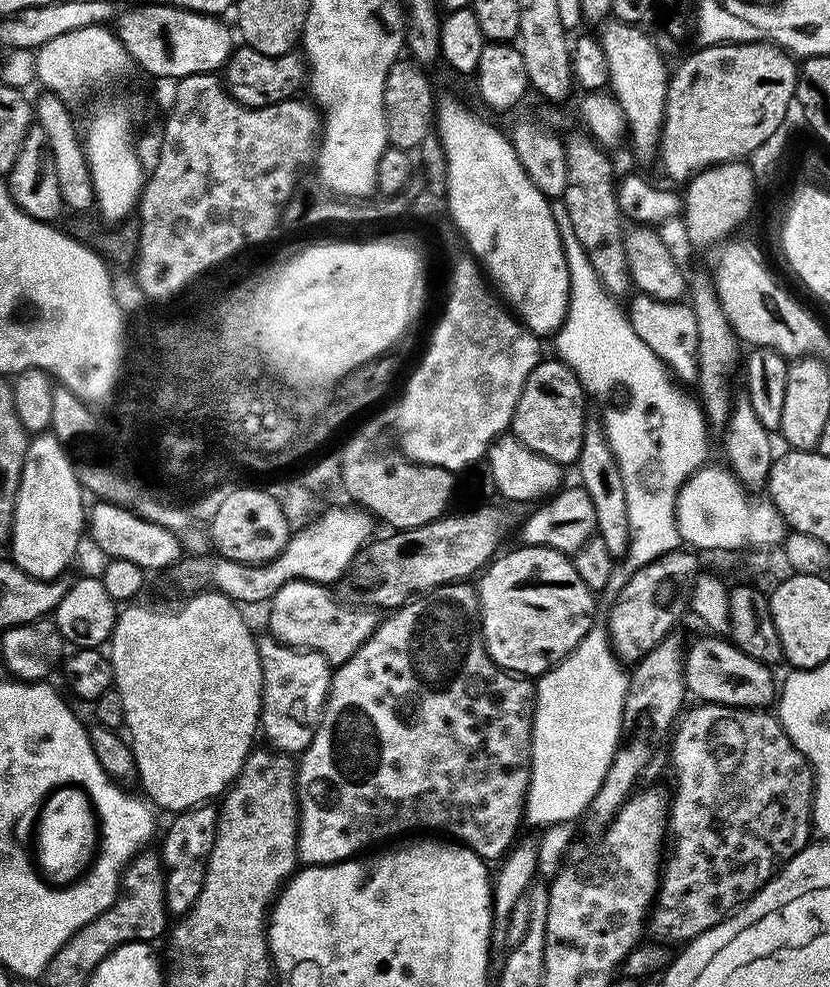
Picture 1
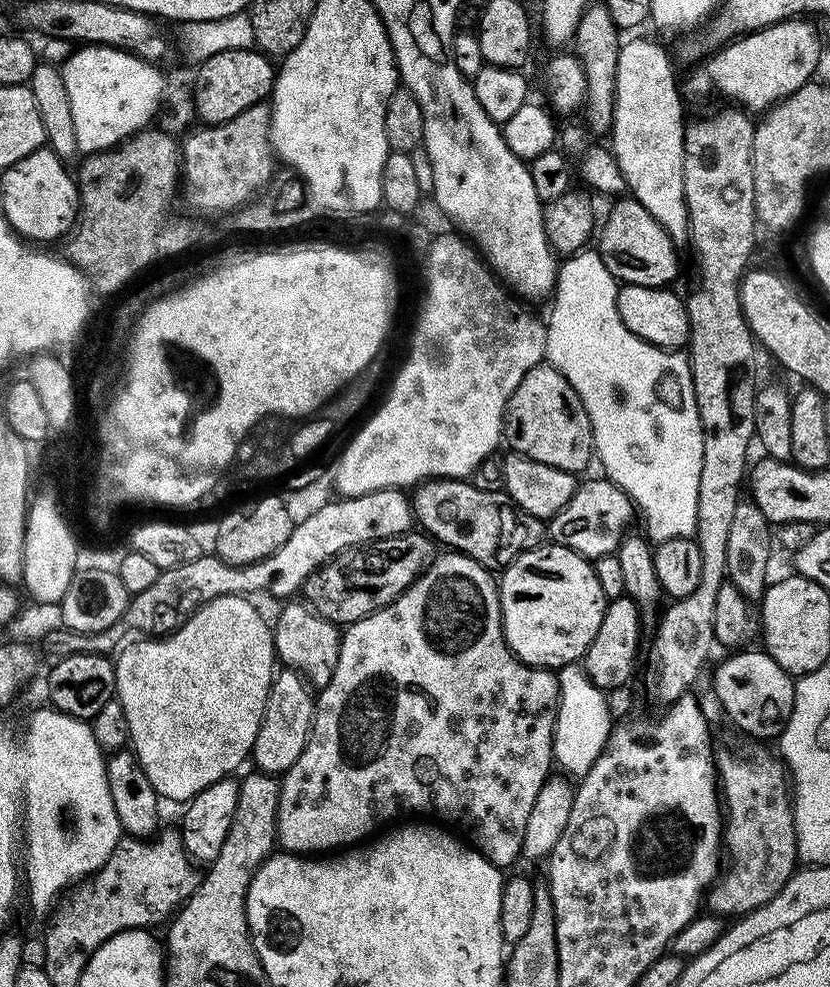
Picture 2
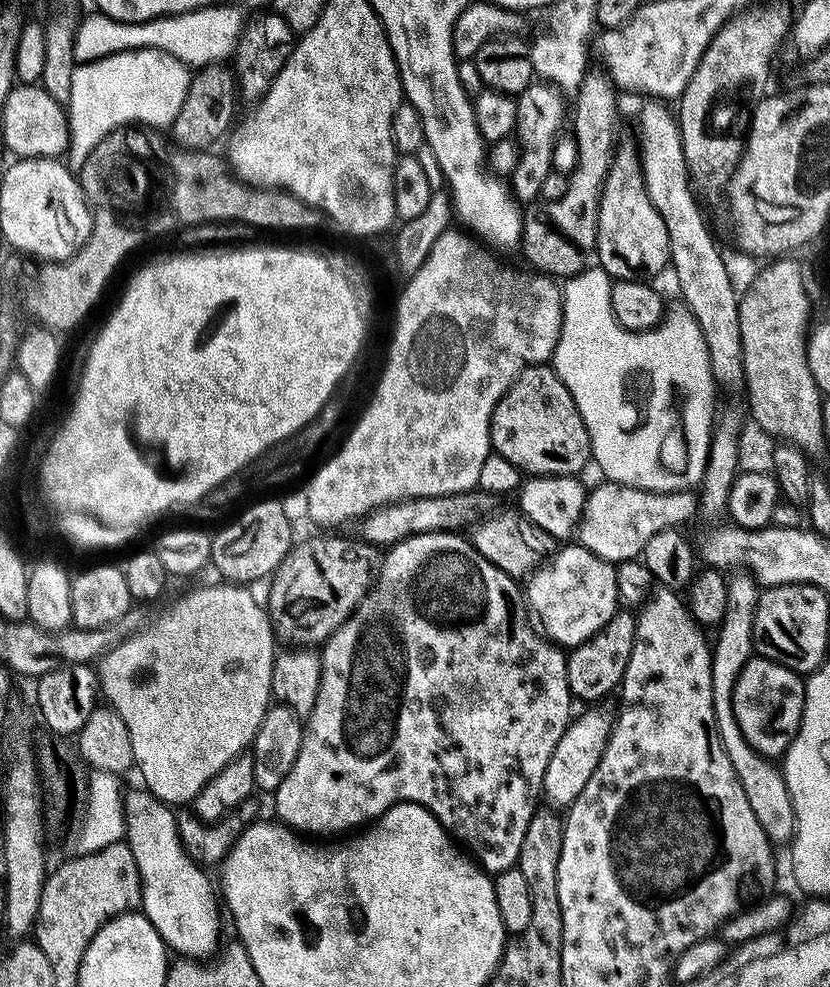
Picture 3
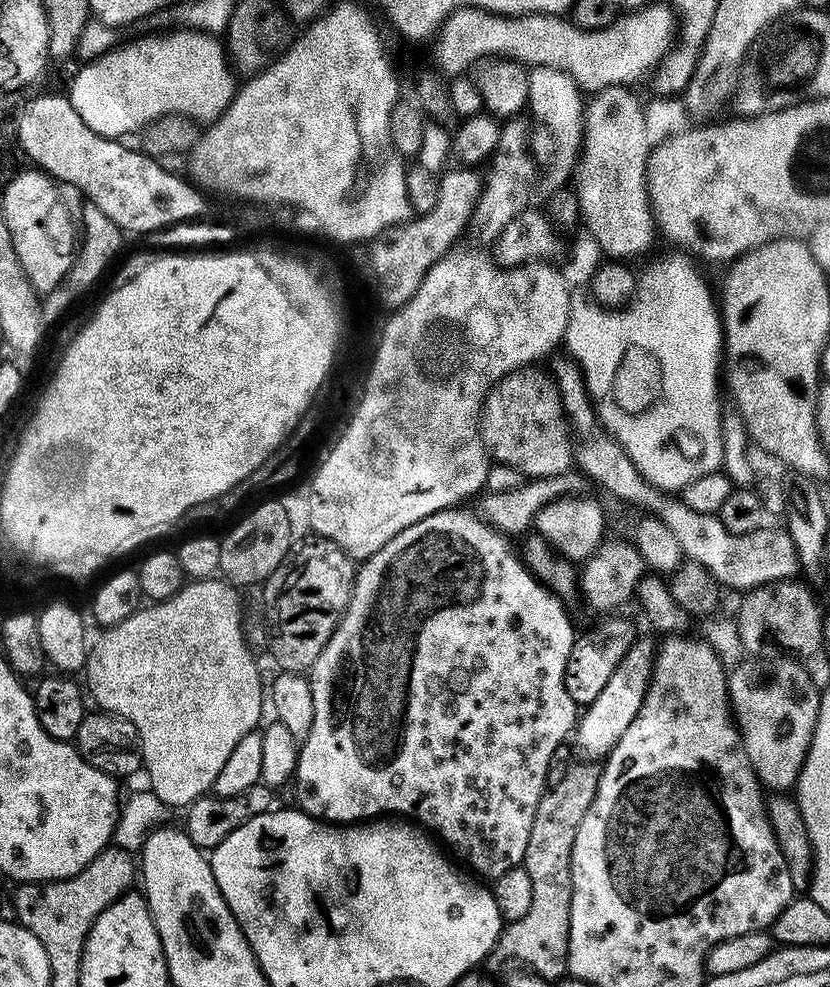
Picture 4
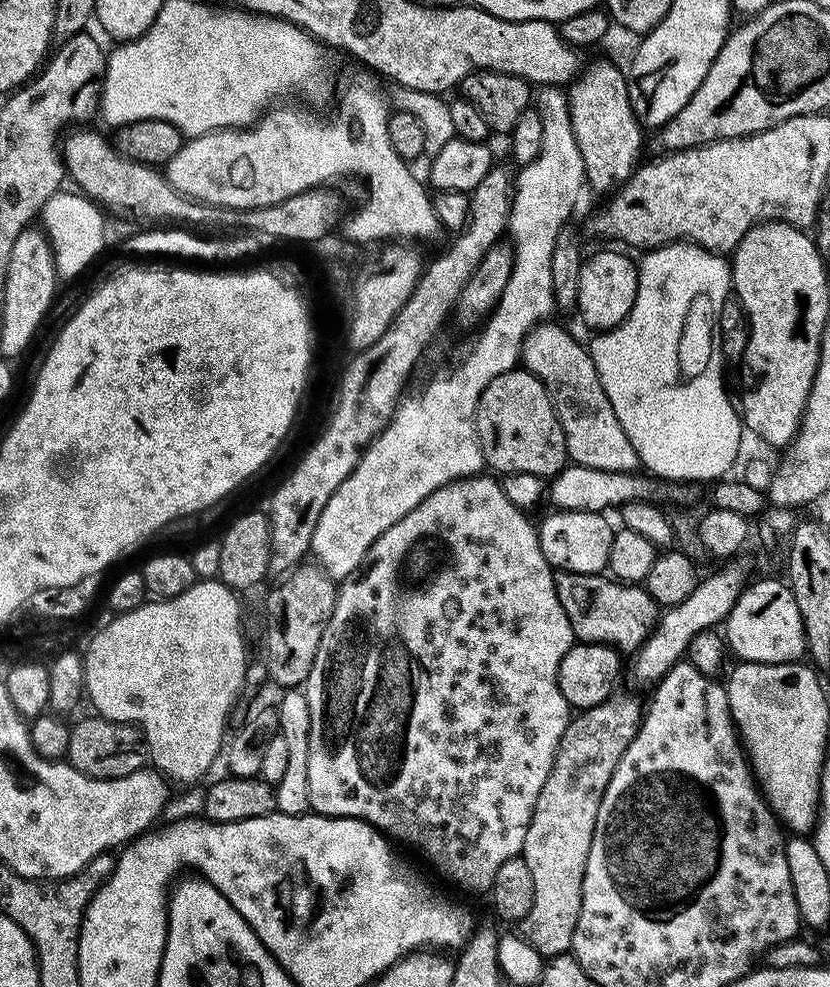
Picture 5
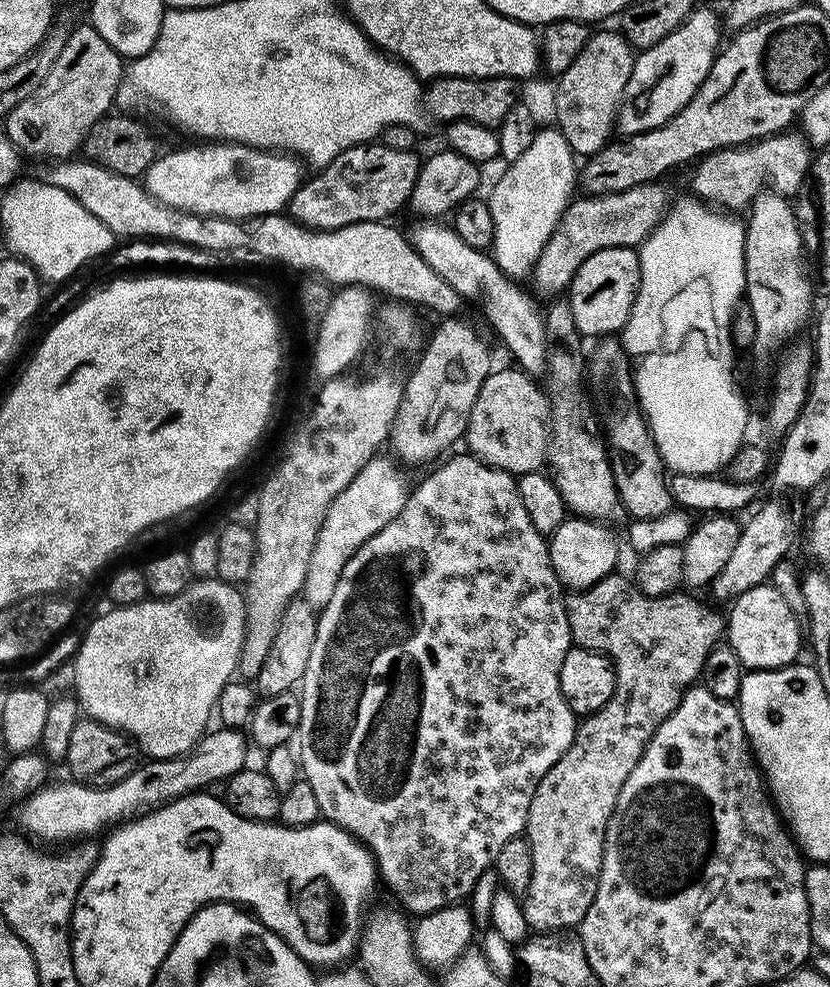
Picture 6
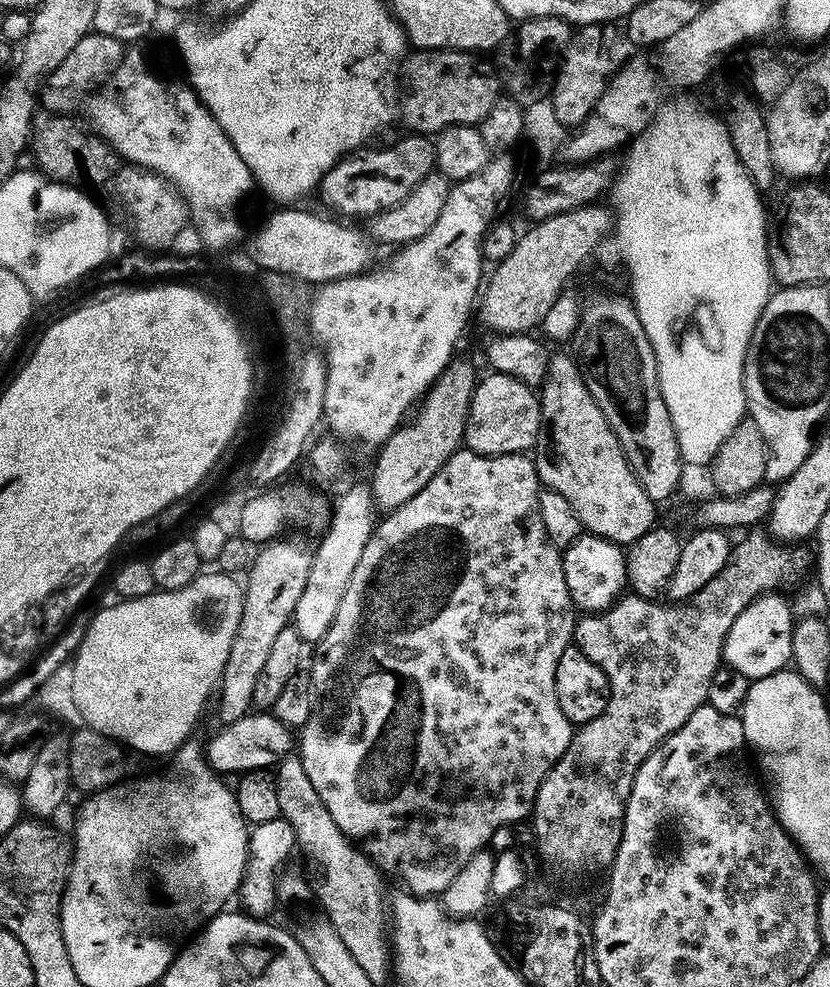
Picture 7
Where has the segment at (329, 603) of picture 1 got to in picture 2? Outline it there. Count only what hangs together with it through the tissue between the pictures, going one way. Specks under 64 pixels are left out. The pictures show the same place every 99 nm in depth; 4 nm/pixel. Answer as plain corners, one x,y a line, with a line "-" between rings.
296,602
285,603
288,605
277,614
276,624
274,620
274,623
271,625
272,645
276,648
277,661
279,661
285,669
299,672
313,689
319,690
325,688
334,674
334,666
338,666
340,637
342,635
341,629
337,627
337,625
330,623
326,618
322,618
317,612
312,611
307,603
292,603

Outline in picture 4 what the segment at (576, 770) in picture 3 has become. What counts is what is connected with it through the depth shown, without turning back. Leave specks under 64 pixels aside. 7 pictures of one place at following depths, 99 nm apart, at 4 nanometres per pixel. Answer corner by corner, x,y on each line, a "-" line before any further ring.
641,635
626,650
626,658
618,662
618,667
608,681
606,687
598,693
598,698
590,702
579,713
574,729
576,748
583,759
588,762
600,762
607,757
612,748
626,734
627,727
638,714
642,702
648,693
648,685
652,682
652,662
656,659
657,641
651,635

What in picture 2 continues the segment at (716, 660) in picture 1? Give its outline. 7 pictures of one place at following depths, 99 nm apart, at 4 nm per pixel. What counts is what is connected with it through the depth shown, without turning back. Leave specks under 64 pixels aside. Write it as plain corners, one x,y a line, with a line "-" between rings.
740,650
731,653
730,658
722,661
714,672
714,692
715,699
722,706
725,717
729,717
748,737
756,740
767,740
766,738
779,737
784,730
784,723
788,720
793,708
793,694
795,692
795,681
788,672
782,670
780,666
767,652
757,650

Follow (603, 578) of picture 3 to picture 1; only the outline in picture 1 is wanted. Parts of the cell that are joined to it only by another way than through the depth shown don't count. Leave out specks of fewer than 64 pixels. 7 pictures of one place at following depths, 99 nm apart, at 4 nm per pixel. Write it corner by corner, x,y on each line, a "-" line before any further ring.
517,546
513,552
505,551
503,554
497,555
495,559
489,563
488,567
483,569
482,575
479,577
478,595
480,597
480,632
484,635
484,645
490,654
490,658
499,668
503,668
505,672
511,672
525,678
539,678
544,675
550,668
556,667
560,661
564,660
575,648
578,642
582,642
582,638
586,638
586,634
594,626
592,615
596,612
597,597
586,586
586,582
582,582
582,577
578,574
578,570
573,566
571,559
556,549
542,547

